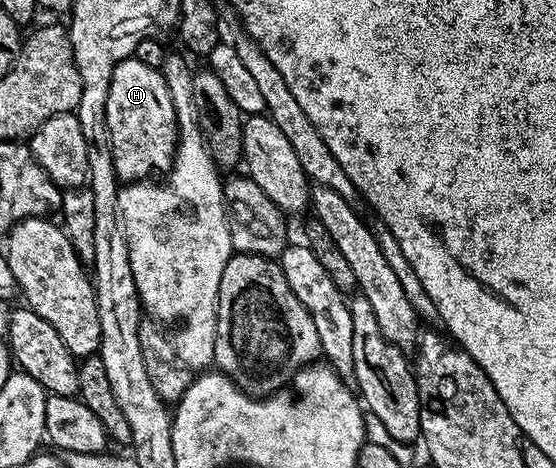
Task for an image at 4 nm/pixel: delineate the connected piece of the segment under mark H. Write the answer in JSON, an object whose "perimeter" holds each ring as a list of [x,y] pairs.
{"perimeter":[[[132,55],[127,60],[117,63],[113,79],[109,83],[109,99],[105,99],[105,123],[109,131],[109,143],[113,151],[113,167],[120,182],[134,183],[152,175],[166,174],[175,162],[175,149],[179,146],[179,120],[175,118],[173,99],[165,83],[162,72]]]}

